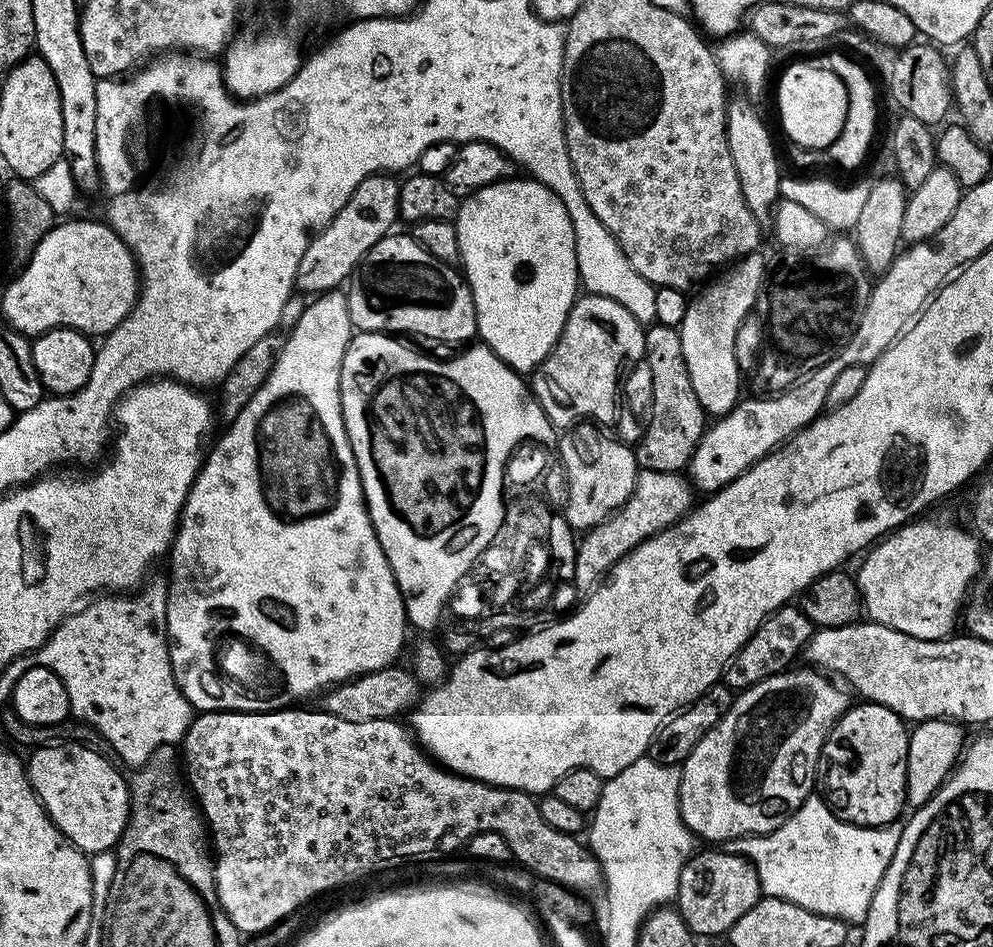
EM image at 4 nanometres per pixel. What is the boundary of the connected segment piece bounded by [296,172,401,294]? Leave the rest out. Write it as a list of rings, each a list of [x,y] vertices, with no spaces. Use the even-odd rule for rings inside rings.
[[[376,172],[358,182],[346,206],[342,206],[342,210],[338,210],[331,222],[315,233],[306,246],[306,254],[302,254],[302,262],[298,262],[296,271],[296,288],[301,293],[330,292],[339,289],[351,277],[356,267],[366,258],[368,251],[383,236],[389,235],[395,229],[392,227],[398,224],[400,186],[401,181],[395,175],[383,172]]]

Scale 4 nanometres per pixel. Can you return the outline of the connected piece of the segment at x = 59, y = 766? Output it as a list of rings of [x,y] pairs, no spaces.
[[[51,742],[37,747],[31,753],[33,756],[26,760],[28,780],[46,814],[52,819],[54,826],[58,826],[60,833],[85,854],[111,852],[115,849],[128,821],[130,803],[129,781],[123,780],[119,770],[106,757],[99,756],[94,749],[96,748],[83,743]]]

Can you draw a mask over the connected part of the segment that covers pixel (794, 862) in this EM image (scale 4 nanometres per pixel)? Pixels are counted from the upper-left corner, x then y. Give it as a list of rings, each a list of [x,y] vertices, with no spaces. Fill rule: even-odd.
[[[813,794],[789,820],[782,822],[782,826],[767,832],[765,836],[743,836],[740,840],[731,841],[730,848],[747,856],[756,867],[765,897],[777,896],[779,900],[789,900],[811,912],[836,916],[845,922],[862,922],[901,838],[902,827],[899,823],[883,824],[881,828],[860,828],[857,824],[847,824],[831,812],[819,795]]]

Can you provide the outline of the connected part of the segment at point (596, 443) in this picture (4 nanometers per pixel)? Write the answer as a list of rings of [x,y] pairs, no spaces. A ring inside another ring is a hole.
[[[580,422],[571,429],[570,434],[564,434],[560,440],[560,459],[558,464],[564,472],[566,485],[566,503],[562,509],[564,521],[577,534],[583,534],[588,529],[598,526],[603,520],[607,520],[612,513],[617,512],[630,498],[630,494],[636,485],[636,474],[638,465],[633,445],[623,444],[612,436],[607,436],[603,427],[592,422]]]

